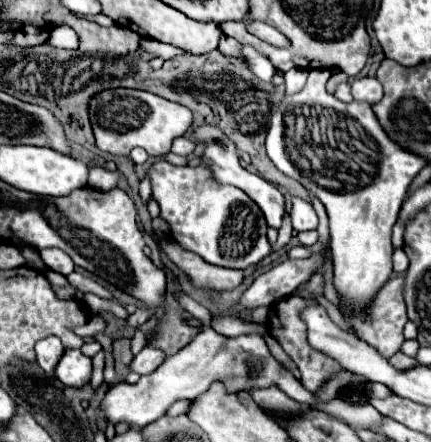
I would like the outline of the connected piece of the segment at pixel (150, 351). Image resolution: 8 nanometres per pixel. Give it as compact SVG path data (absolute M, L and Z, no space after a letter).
M145 346L145 348L133 358L129 370L135 372L135 374L139 374L139 376L151 374L151 372L155 372L155 368L159 368L159 364L165 362L165 358L167 358L167 356L163 354L163 350L153 348L153 346Z

